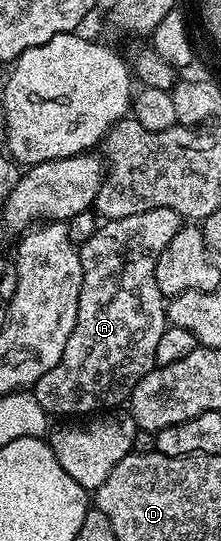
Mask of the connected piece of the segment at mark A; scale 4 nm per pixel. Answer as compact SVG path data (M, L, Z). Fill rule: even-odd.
M159 207L139 215L127 215L127 219L98 224L91 239L80 245L83 287L79 291L75 331L71 331L71 339L67 339L67 347L63 347L63 359L59 359L59 363L55 363L55 367L40 377L31 389L33 398L39 407L43 407L46 415L77 419L82 415L96 415L124 406L139 379L155 368L155 346L167 328L167 298L159 291L159 283L155 283L153 272L163 247L175 239L182 224L183 219L175 210Z

